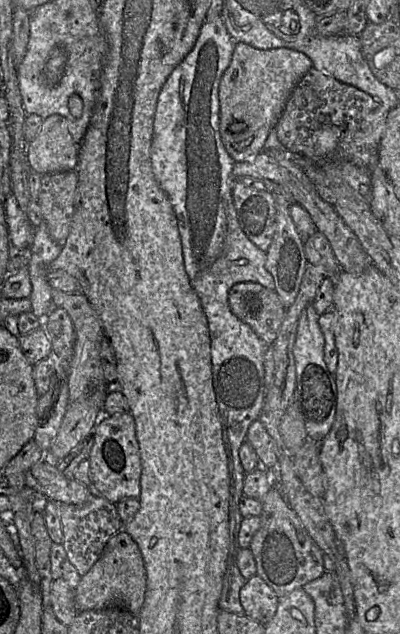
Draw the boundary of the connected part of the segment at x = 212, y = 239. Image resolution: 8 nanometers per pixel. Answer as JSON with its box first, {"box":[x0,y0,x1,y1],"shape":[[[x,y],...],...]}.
{"box":[150,16,277,615],"shape":[[[221,16],[214,20],[206,19],[204,21],[194,47],[175,67],[160,91],[154,116],[150,158],[154,177],[167,194],[176,215],[185,271],[207,317],[211,340],[213,385],[222,423],[227,427],[233,457],[235,482],[229,515],[230,548],[223,577],[219,608],[238,615],[245,615],[245,610],[240,601],[240,591],[246,584],[247,579],[243,577],[239,570],[237,555],[240,549],[238,536],[243,519],[239,502],[241,497],[244,496],[243,486],[247,473],[241,465],[239,449],[246,440],[250,425],[259,418],[264,404],[264,355],[268,346],[249,325],[239,320],[231,312],[228,293],[233,285],[241,282],[255,282],[276,293],[277,290],[272,275],[265,267],[266,252],[259,249],[246,236],[237,219],[232,197],[232,188],[236,179],[232,173],[235,161],[226,151],[220,137],[219,85],[231,62],[235,43]]]}

